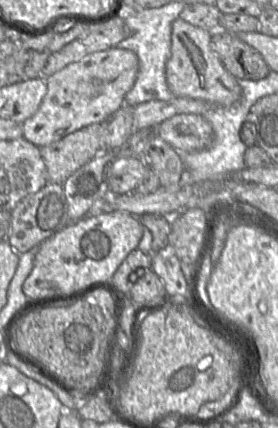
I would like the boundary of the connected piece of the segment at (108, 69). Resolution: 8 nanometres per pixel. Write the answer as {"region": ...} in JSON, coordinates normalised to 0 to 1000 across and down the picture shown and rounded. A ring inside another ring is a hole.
{"region":[[[421,107],[302,131],[165,185],[169,217],[137,257],[79,290],[83,322],[147,346],[327,290],[363,290],[450,243],[450,224],[478,203],[500,164],[493,129]]]}

